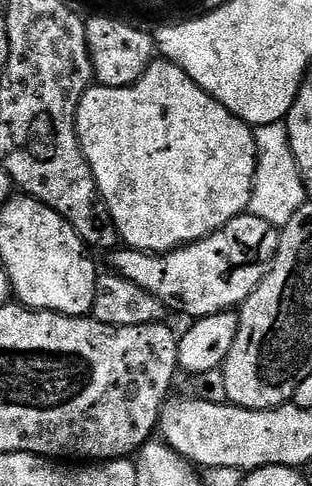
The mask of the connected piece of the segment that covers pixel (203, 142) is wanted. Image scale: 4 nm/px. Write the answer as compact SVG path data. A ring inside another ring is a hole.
M161 57L155 58L145 75L139 77L138 82L131 87L103 87L92 85L85 93L78 106L78 140L82 146L84 157L94 174L94 180L98 186L98 192L102 200L106 202L106 208L114 219L114 229L119 240L122 239L127 248L136 251L148 251L151 253L165 253L176 251L188 243L196 243L199 239L207 239L212 233L216 233L228 221L232 221L237 215L243 214L249 208L250 198L254 193L254 178L258 169L258 136L255 128L245 123L239 115L233 113L220 101L216 101L184 69L180 69L175 63Z

